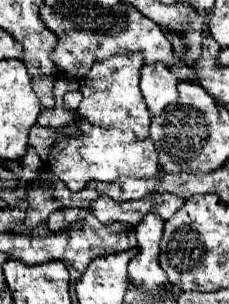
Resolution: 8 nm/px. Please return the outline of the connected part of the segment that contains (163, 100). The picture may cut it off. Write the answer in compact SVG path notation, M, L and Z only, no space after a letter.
M143 65L141 93L151 117L159 117L169 103L177 101L177 83L177 77L165 65Z

